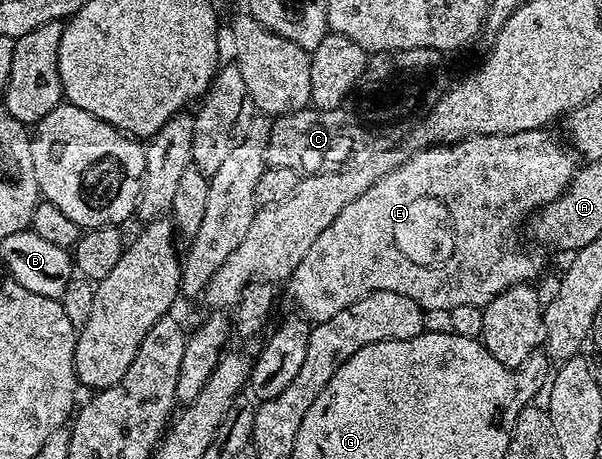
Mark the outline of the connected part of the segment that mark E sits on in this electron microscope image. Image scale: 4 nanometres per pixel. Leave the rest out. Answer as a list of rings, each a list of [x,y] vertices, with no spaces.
[[[532,129],[526,133],[465,137],[461,141],[454,141],[451,145],[429,145],[424,148],[418,153],[411,154],[402,165],[394,164],[389,172],[382,173],[376,183],[367,187],[363,195],[359,195],[359,199],[351,199],[351,203],[347,203],[347,207],[343,207],[343,211],[339,211],[339,215],[331,219],[331,227],[327,227],[327,231],[323,231],[323,235],[319,235],[319,239],[311,243],[307,255],[303,255],[303,263],[299,263],[299,267],[295,267],[293,274],[287,278],[289,293],[293,296],[294,303],[301,308],[298,309],[300,316],[306,321],[316,323],[331,319],[331,315],[339,315],[343,307],[351,307],[351,303],[375,291],[395,291],[395,295],[407,295],[415,299],[415,303],[419,303],[424,310],[451,310],[460,305],[484,307],[487,303],[491,303],[491,299],[495,299],[495,295],[511,287],[536,282],[536,277],[541,273],[541,265],[527,250],[517,249],[513,232],[524,217],[532,218],[545,205],[550,205],[573,181],[573,175],[579,168],[579,161],[571,152],[570,146],[565,143],[560,145],[545,129]]]

